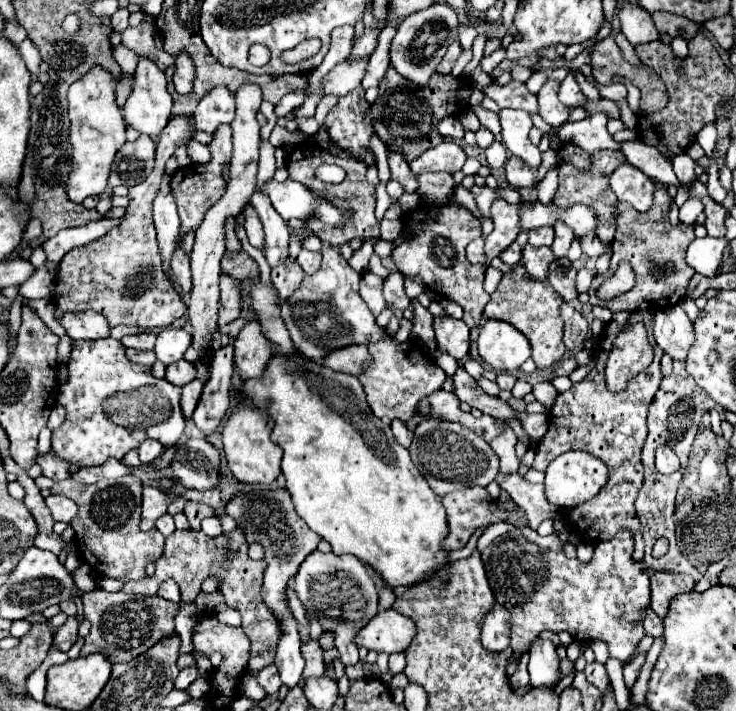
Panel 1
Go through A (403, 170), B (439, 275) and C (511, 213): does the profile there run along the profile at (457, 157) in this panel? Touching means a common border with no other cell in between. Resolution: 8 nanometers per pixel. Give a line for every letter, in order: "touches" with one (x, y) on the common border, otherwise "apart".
A: touches (412, 170)
B: touches (434, 171)
C: apart

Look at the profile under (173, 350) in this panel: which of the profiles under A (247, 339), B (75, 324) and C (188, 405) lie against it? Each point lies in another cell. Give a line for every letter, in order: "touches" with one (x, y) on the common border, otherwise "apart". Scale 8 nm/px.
A: apart
B: apart
C: apart

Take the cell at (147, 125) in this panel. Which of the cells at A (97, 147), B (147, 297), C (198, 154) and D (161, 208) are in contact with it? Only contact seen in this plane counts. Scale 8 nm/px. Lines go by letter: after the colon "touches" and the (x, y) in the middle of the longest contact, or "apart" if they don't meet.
A: touches (123, 118)
B: touches (164, 126)
C: apart
D: apart

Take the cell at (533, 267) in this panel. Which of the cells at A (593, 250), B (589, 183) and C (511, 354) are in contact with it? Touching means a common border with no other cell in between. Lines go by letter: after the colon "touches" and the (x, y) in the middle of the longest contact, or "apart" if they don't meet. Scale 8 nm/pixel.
A: apart
B: apart
C: apart

